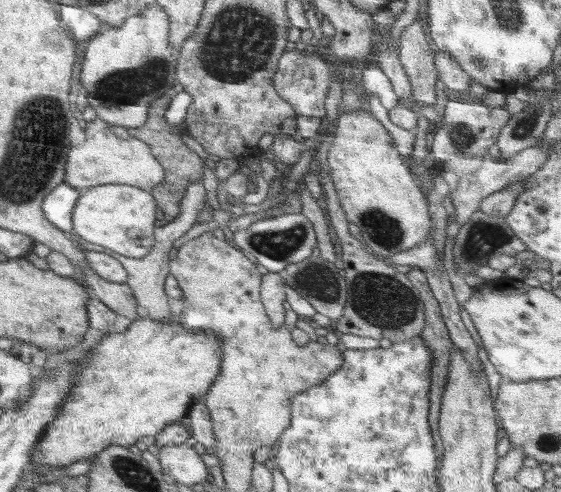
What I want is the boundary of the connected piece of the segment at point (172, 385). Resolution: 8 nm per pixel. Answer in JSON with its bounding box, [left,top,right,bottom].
[31,316,222,469]

